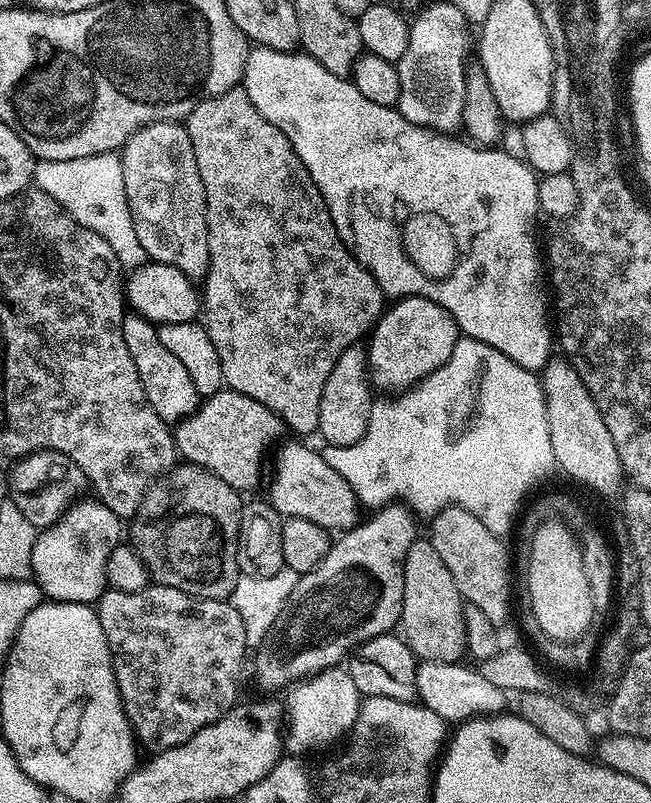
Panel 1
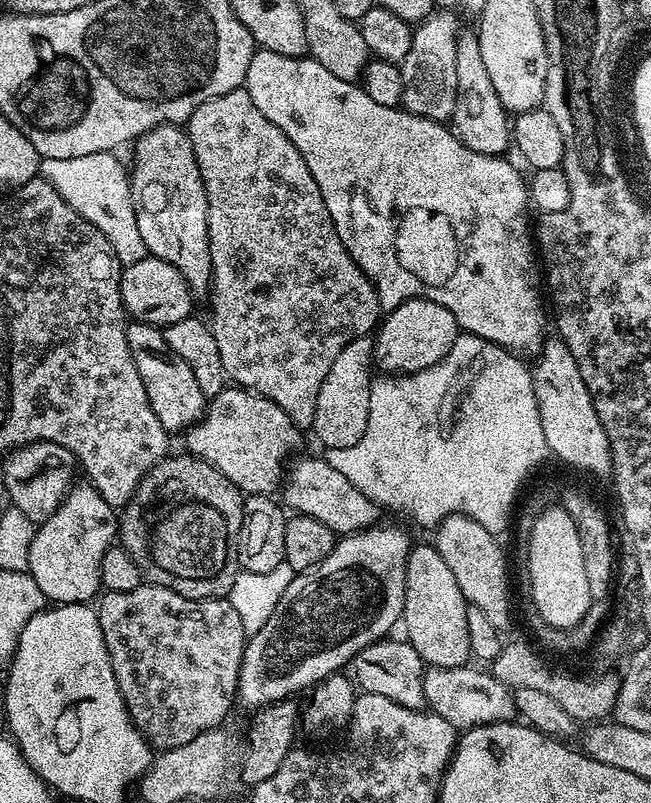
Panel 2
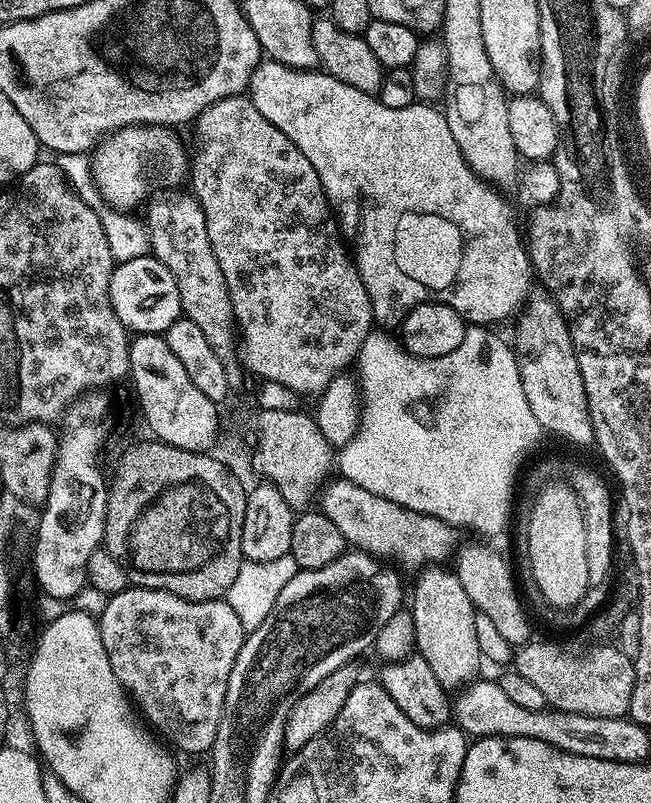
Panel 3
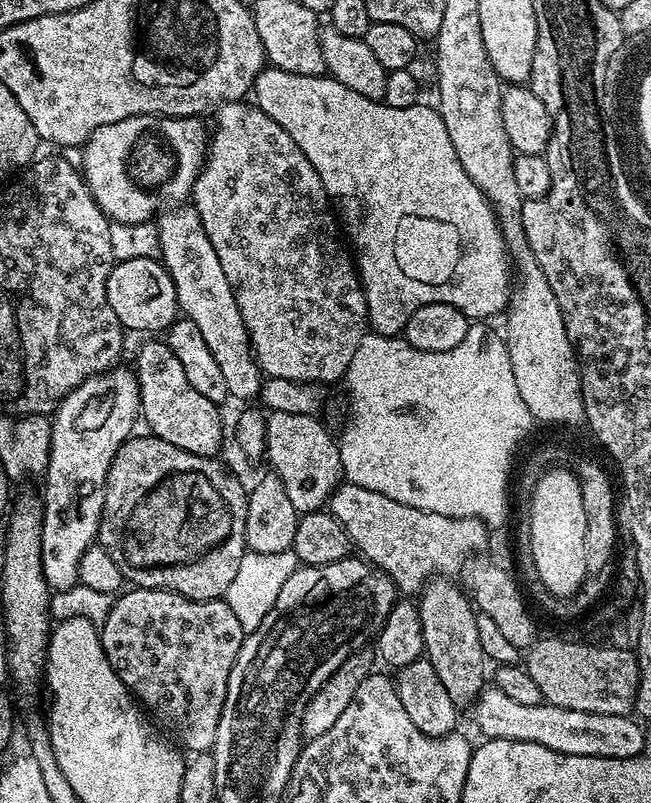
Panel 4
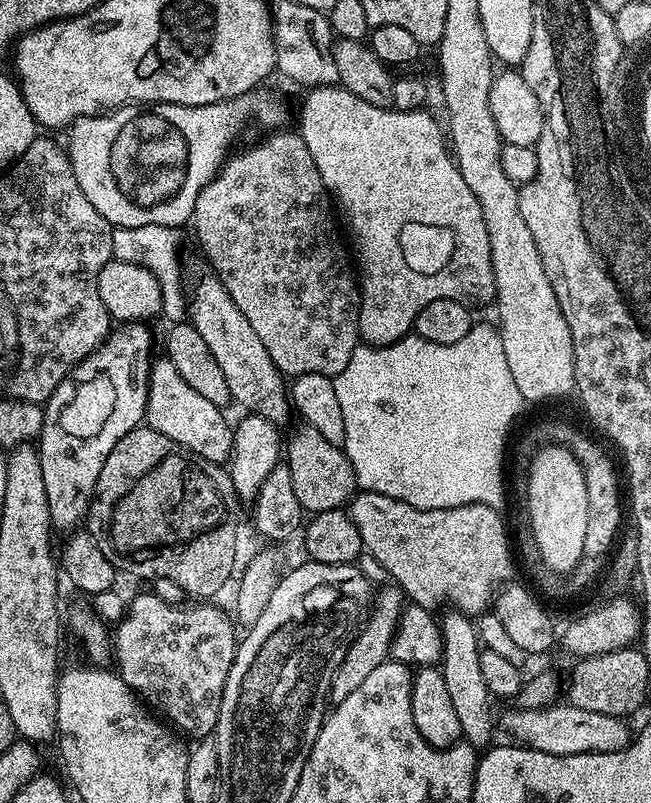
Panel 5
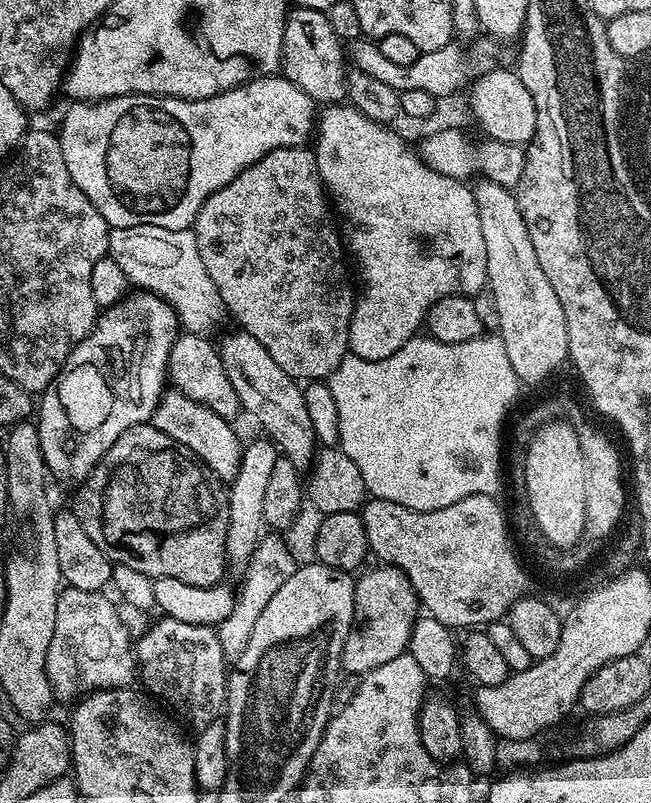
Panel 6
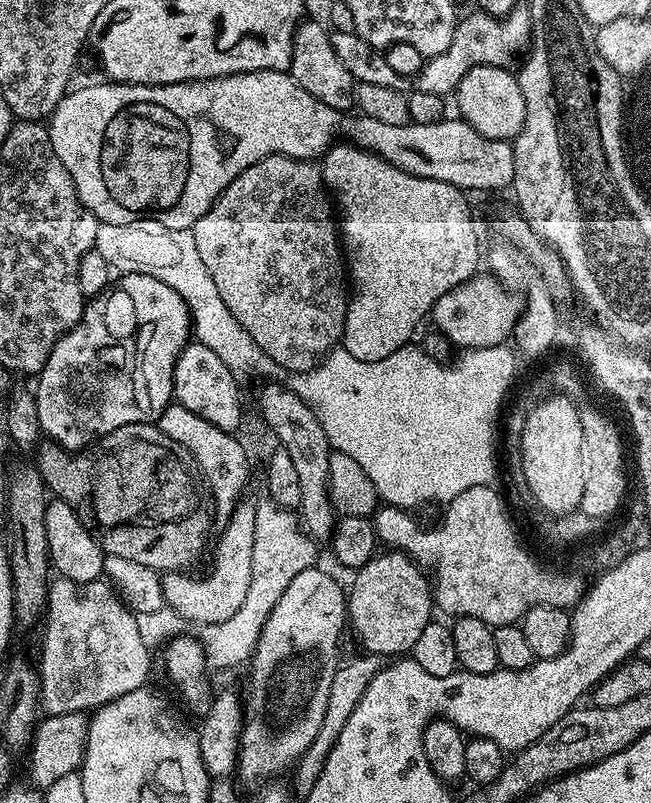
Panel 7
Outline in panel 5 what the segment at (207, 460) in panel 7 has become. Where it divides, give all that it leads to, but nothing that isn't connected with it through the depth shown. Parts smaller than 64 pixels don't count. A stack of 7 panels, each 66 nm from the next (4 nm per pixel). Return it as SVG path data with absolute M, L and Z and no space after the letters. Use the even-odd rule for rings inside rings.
M167 358L153 359L152 369L148 371L148 401L144 407L144 420L147 427L153 428L158 434L166 434L175 444L181 444L188 449L193 456L199 456L201 460L209 460L221 466L229 463L232 454L233 425L223 416L221 405L202 398L202 394L196 393L184 379L178 374L174 362Z

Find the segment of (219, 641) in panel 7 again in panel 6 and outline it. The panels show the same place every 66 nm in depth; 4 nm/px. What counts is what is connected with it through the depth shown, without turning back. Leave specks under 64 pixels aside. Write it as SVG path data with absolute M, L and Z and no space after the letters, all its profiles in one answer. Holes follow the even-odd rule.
M276 534L265 535L258 547L252 554L246 569L246 580L239 598L235 601L234 611L217 627L219 640L222 642L225 655L237 656L245 648L246 643L250 640L250 633L254 630L257 618L266 608L266 603L278 592L278 587L286 578L290 578L297 570L298 561L292 557L292 552L276 536Z

